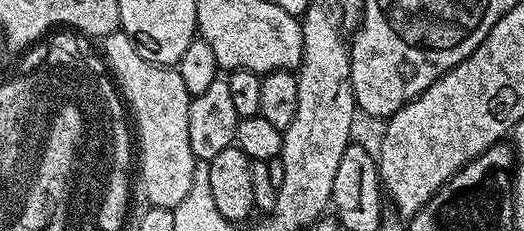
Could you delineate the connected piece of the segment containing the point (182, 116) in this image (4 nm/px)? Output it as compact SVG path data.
M123 32L109 33L100 45L100 56L135 126L135 149L139 154L139 161L141 157L141 185L145 188L146 202L155 207L173 210L176 205L183 203L183 199L187 199L187 191L191 191L195 167L199 163L191 151L191 98L183 83L183 75L179 75L176 68L156 65L143 59L135 43Z

